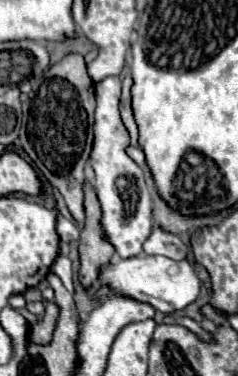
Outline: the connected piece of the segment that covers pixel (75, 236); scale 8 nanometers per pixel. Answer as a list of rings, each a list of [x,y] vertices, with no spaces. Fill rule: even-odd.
[[[61,214],[57,217],[56,231],[61,241],[68,242],[72,240],[78,240],[80,236],[80,228],[77,230],[77,226],[64,218]],[[72,225],[72,226],[69,226]]]

